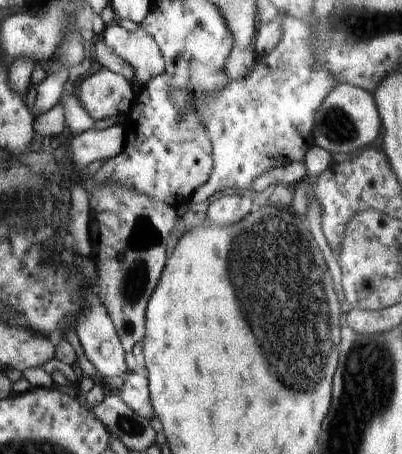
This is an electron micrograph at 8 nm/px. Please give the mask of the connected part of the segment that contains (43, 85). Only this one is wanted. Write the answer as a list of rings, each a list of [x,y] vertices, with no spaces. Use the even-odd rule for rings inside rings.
[[[61,68],[55,74],[48,74],[40,84],[37,84],[37,98],[34,108],[31,110],[33,118],[49,112],[59,100],[63,99],[63,86],[65,86],[67,79],[68,70]]]

